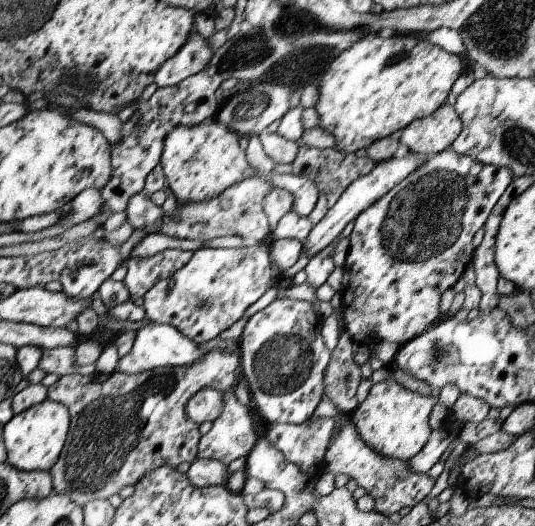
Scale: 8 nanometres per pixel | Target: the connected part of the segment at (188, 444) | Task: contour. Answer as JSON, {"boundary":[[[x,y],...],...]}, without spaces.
{"boundary":[[[212,349],[190,367],[164,366],[136,375],[114,372],[104,377],[103,374],[95,372],[90,377],[74,374],[60,376],[47,388],[47,398],[68,407],[70,427],[58,461],[50,469],[53,492],[68,495],[74,503],[84,507],[95,499],[108,500],[124,487],[136,485],[144,475],[162,465],[176,468],[180,463],[192,463],[198,458],[197,449],[201,435],[199,424],[186,415],[186,403],[204,387],[213,387],[222,392],[235,387],[239,380],[236,375],[238,365],[239,351],[230,353]]]}

